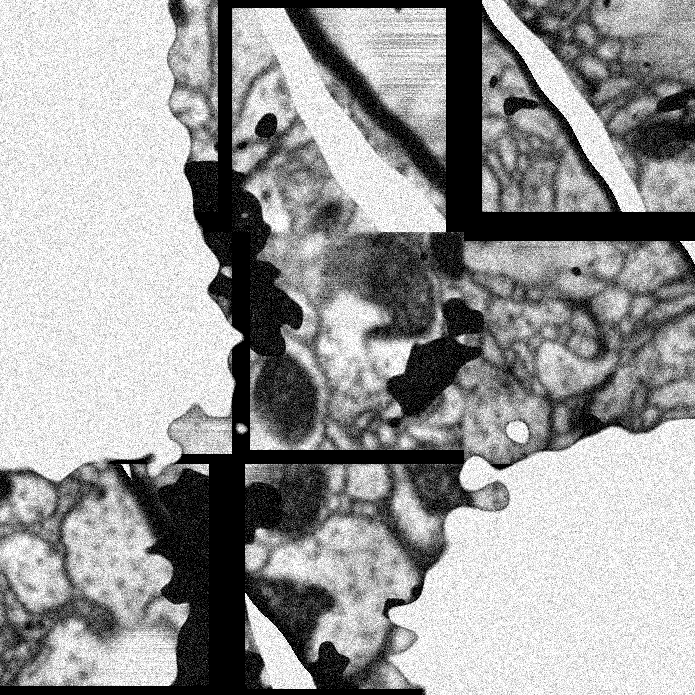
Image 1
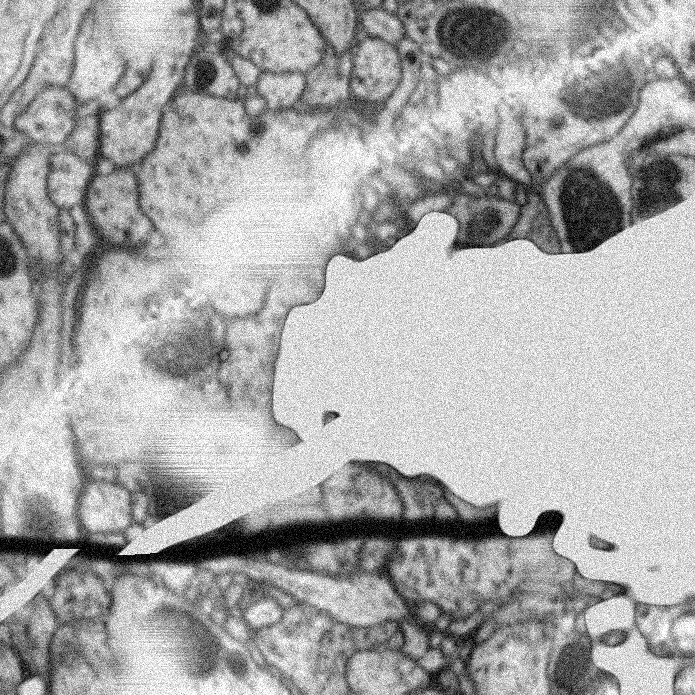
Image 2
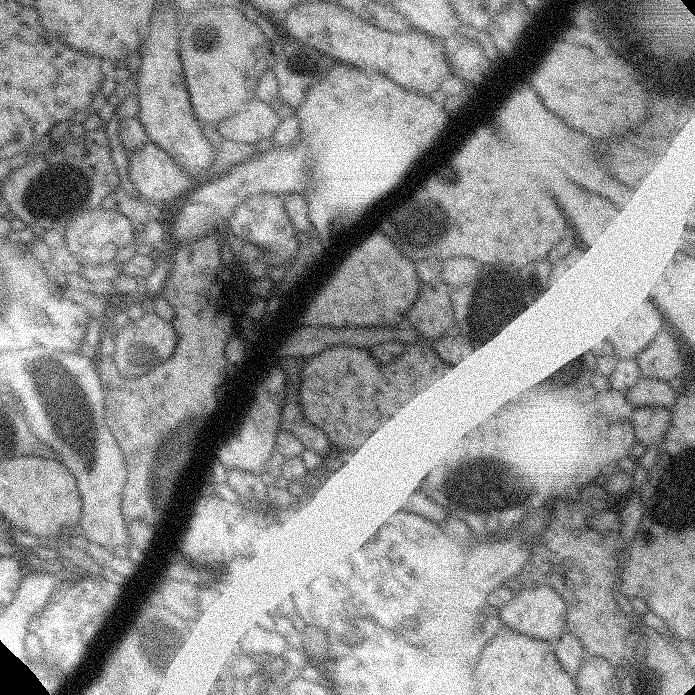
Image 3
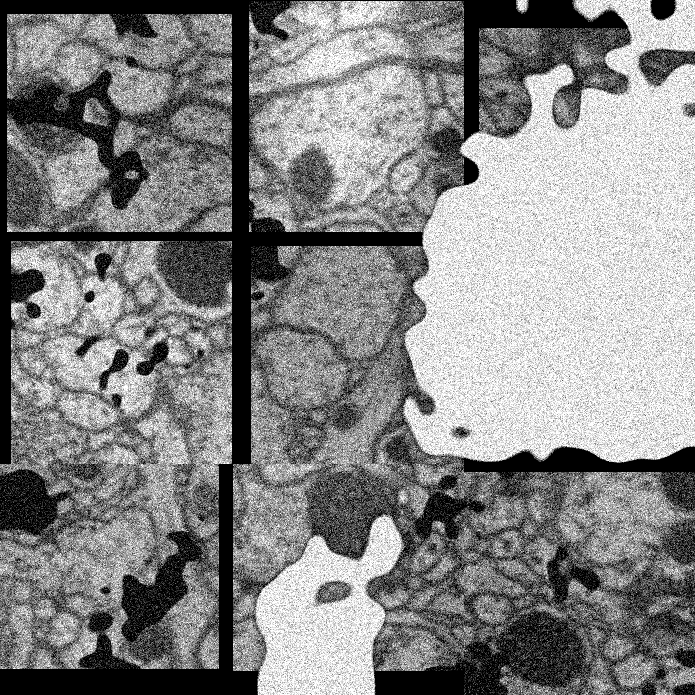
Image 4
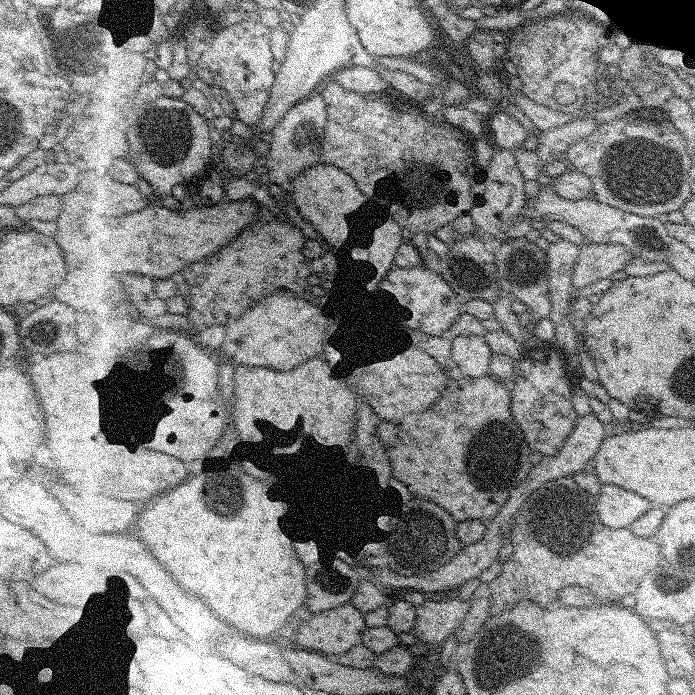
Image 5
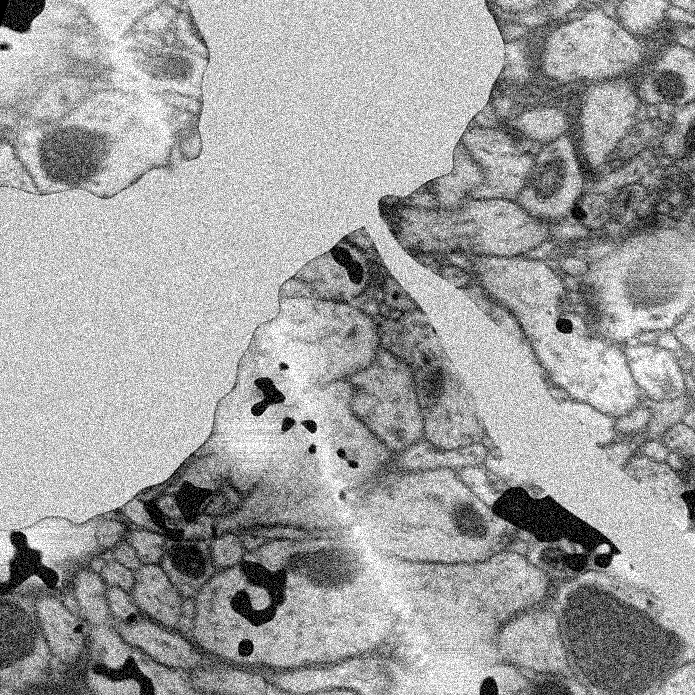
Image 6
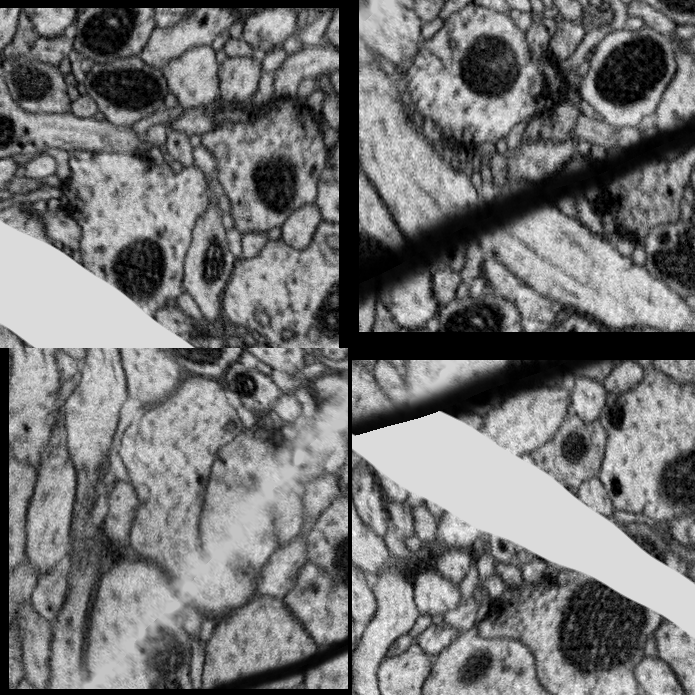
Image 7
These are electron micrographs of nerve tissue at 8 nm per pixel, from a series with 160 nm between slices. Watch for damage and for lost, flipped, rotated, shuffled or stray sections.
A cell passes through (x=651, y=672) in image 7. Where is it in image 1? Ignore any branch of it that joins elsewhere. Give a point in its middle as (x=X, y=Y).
(x=634, y=4)

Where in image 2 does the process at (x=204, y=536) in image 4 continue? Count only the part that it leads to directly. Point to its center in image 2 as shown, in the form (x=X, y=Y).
(x=469, y=221)

